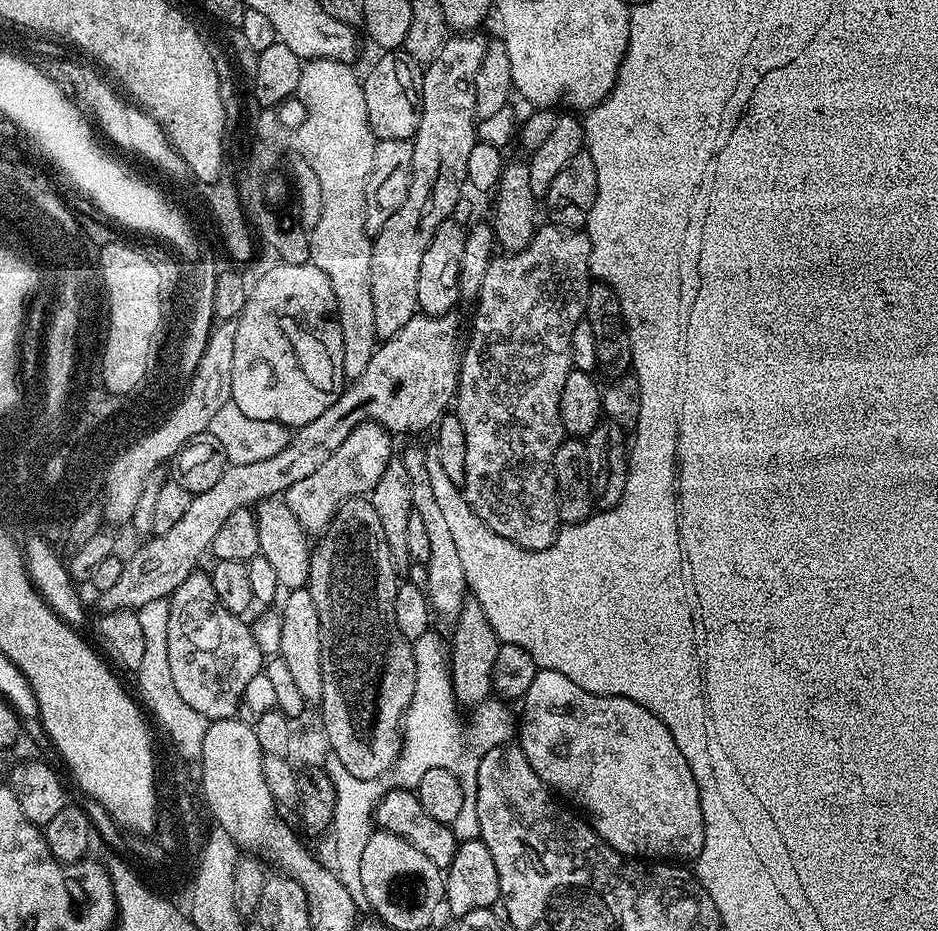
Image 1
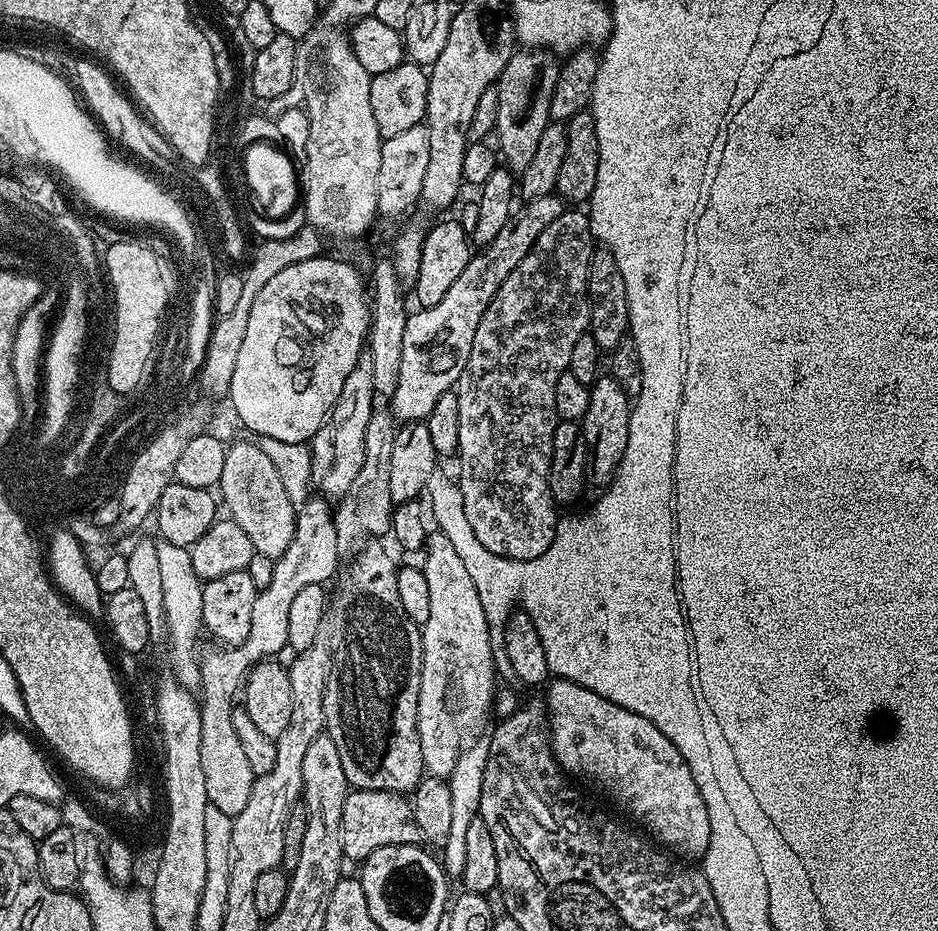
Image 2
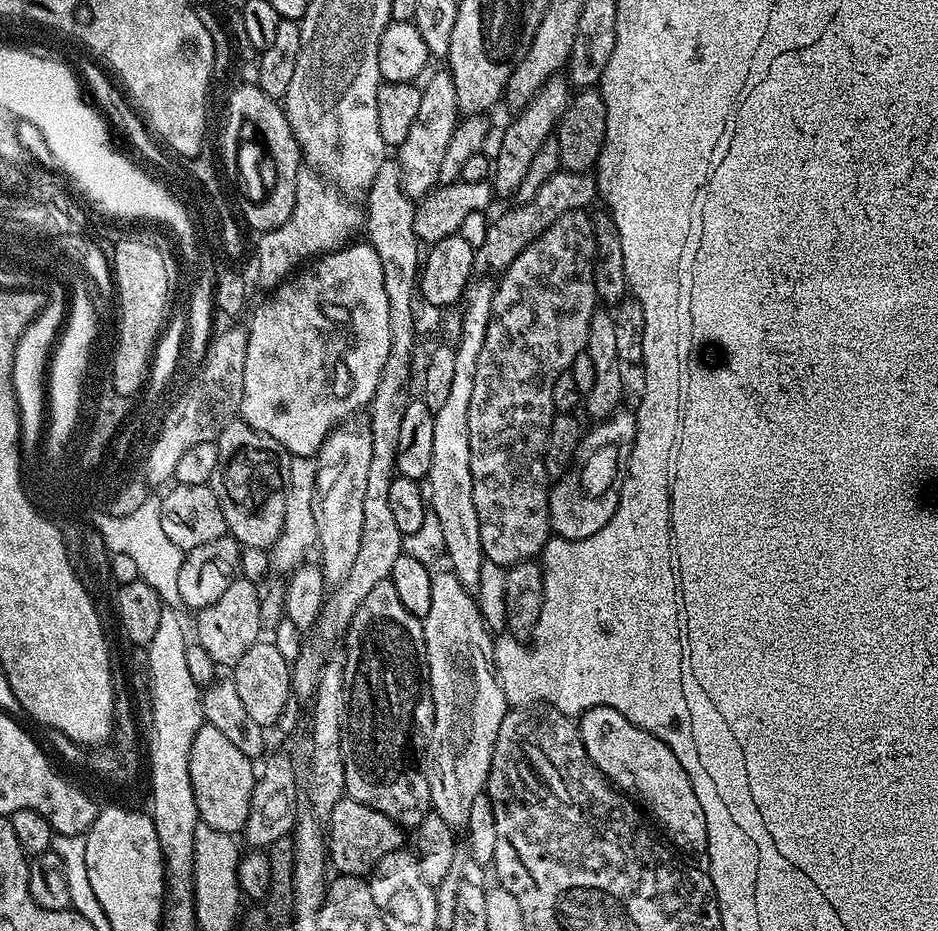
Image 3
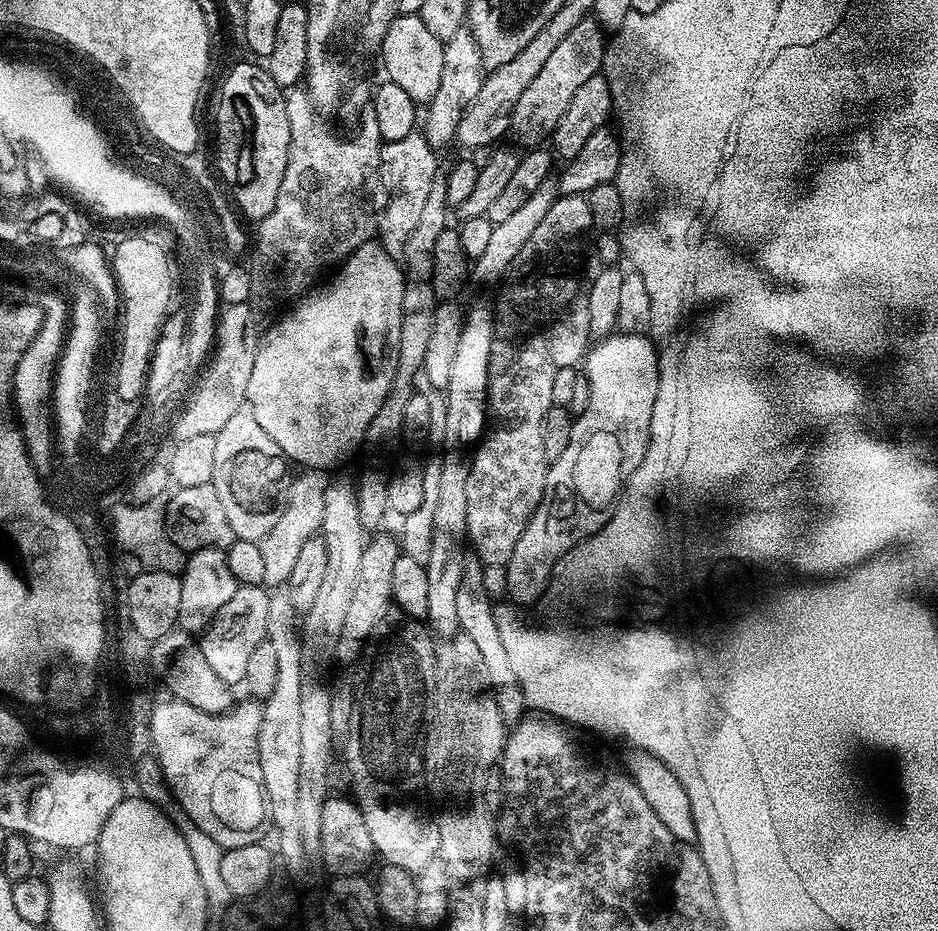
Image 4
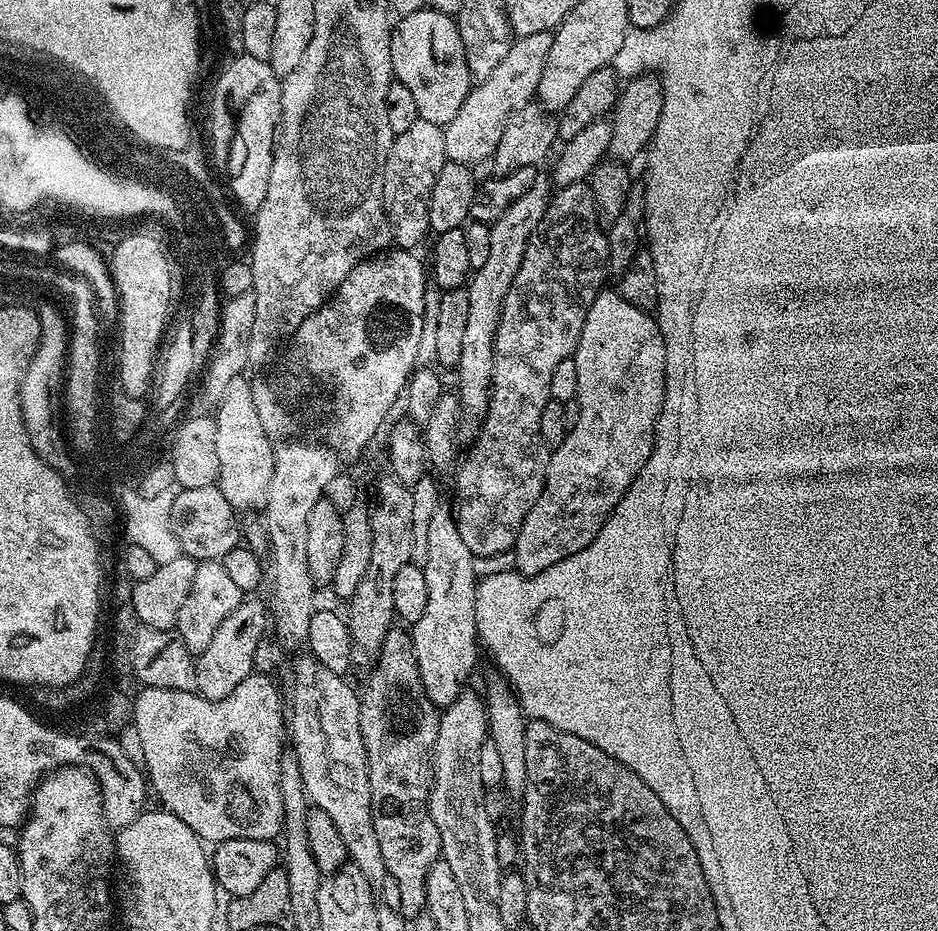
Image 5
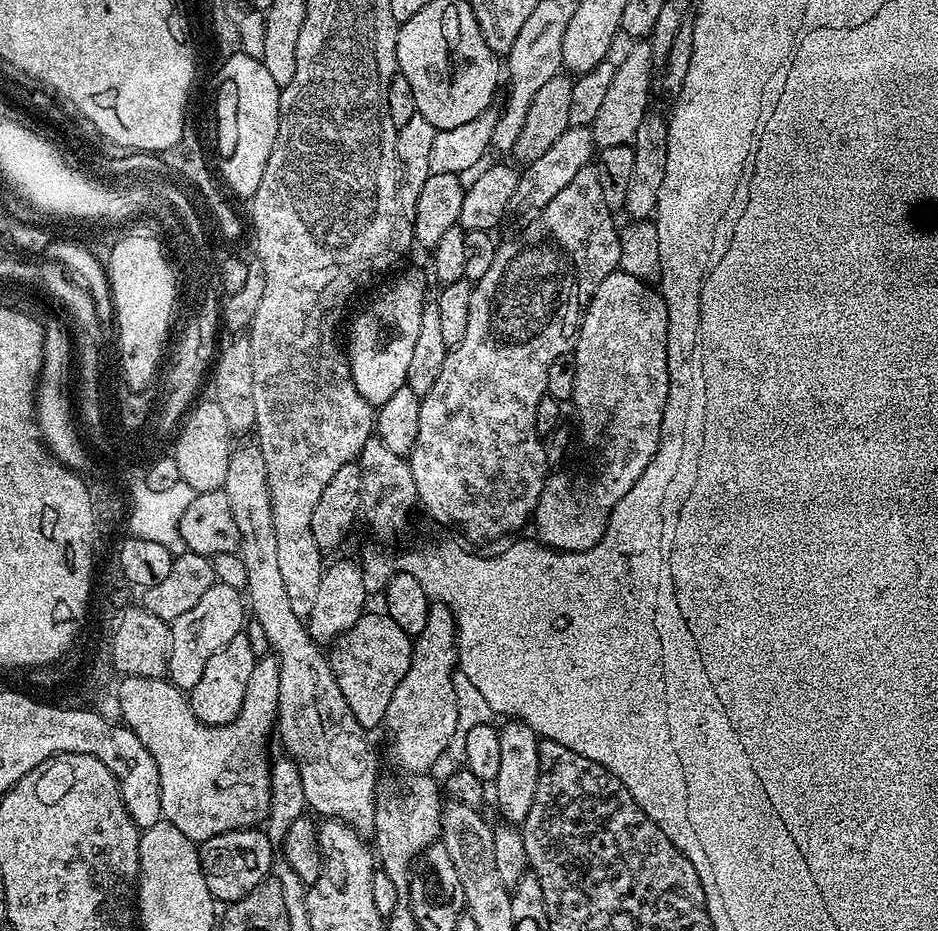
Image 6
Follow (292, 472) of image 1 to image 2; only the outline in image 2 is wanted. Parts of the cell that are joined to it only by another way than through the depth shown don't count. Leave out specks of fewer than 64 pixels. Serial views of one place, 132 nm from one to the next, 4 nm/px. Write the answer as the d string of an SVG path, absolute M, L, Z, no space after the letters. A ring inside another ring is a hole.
M544 195L521 203L506 220L501 232L492 242L481 247L466 264L461 276L450 286L446 298L438 306L413 311L402 334L402 362L398 366L398 386L390 397L392 415L400 422L427 421L442 394L453 391L470 358L470 346L474 346L474 334L478 334L478 322L486 314L486 306L498 292L510 271L533 248L542 230L566 210L562 199Z

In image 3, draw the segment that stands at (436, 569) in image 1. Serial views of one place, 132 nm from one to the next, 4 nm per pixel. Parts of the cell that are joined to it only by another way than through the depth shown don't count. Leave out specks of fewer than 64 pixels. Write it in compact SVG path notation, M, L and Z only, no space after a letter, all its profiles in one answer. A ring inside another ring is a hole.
M451 570L437 571L430 582L430 614L422 617L428 659L428 686L432 690L432 727L426 736L422 767L430 786L431 811L446 818L454 830L463 829L467 825L470 805L474 803L474 798L485 791L498 730L502 726L502 718L510 711L508 700L502 694L496 677L496 662L492 659L494 636L488 633L484 616L475 603L477 601L473 593L464 588Z

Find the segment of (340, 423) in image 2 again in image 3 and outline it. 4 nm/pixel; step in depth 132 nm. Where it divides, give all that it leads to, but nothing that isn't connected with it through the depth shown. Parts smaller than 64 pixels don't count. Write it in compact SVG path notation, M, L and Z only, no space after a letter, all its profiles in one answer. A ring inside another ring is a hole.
M349 418L332 430L314 457L314 522L318 522L318 563L324 570L324 580L330 586L342 583L346 574L350 574L350 566L354 566L354 558L358 558L358 546L362 546L362 505L366 499L370 454L374 454L374 442L370 438L367 419Z

